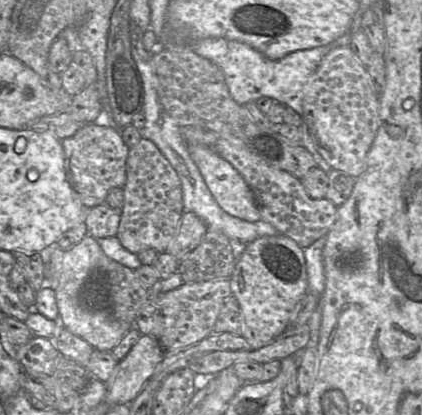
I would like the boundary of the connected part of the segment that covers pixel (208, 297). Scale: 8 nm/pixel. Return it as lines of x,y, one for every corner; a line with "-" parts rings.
230,278
183,283
176,289
150,296
163,319
163,329
158,342
164,352
177,351
197,344
214,333
214,326
226,299
232,295

